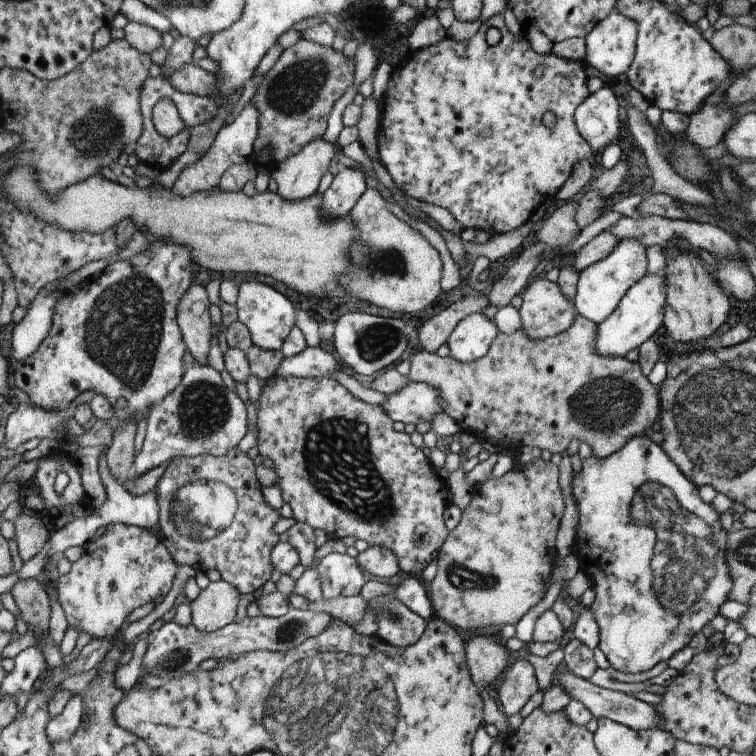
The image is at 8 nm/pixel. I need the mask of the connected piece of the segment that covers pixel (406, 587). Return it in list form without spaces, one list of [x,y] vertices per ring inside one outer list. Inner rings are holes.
[[[403,576],[403,580],[397,584],[397,590],[393,594],[393,598],[397,602],[407,606],[411,612],[419,614],[421,618],[429,620],[429,618],[433,618],[433,604],[427,596],[429,594],[423,588],[423,580],[413,578],[413,576]]]

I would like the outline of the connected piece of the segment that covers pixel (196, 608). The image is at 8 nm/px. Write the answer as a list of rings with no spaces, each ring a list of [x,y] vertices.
[[[213,582],[191,602],[191,624],[201,632],[217,632],[235,622],[241,590],[231,582]]]

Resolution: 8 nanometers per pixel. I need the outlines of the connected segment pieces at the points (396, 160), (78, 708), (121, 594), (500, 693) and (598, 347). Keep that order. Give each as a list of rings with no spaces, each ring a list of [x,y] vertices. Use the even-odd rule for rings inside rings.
[[[503,14],[491,16],[489,20],[485,20],[479,30],[475,32],[475,36],[471,36],[469,40],[455,40],[451,34],[447,38],[443,38],[441,42],[423,48],[423,50],[415,50],[409,52],[399,66],[393,72],[393,80],[389,82],[389,92],[385,98],[385,106],[383,106],[383,118],[381,118],[381,134],[379,134],[379,152],[381,152],[381,162],[385,166],[385,170],[391,174],[395,186],[403,192],[403,196],[411,196],[419,202],[427,202],[427,204],[435,204],[441,208],[447,208],[453,218],[461,224],[461,228],[473,228],[473,230],[485,230],[491,236],[499,236],[511,230],[521,228],[525,222],[529,222],[529,218],[533,214],[537,214],[537,206],[547,204],[549,200],[555,200],[555,194],[561,190],[561,186],[565,184],[565,180],[573,174],[573,166],[581,160],[591,158],[591,146],[581,138],[581,134],[577,132],[575,120],[573,120],[573,112],[577,110],[577,106],[589,96],[587,92],[587,76],[585,76],[585,66],[581,62],[571,62],[571,60],[563,60],[555,54],[535,54],[529,48],[527,38],[521,34],[521,38],[517,38],[515,34],[511,34],[511,30],[507,30],[505,26],[505,18]],[[489,28],[497,28],[501,38],[499,44],[495,46],[487,46],[485,42],[485,32]],[[543,66],[543,74],[539,78],[533,76],[533,70]]]
[[[75,694],[67,704],[65,714],[59,718],[51,718],[47,730],[49,730],[49,738],[53,740],[53,746],[59,742],[71,740],[79,732],[83,722],[83,706],[85,706],[83,694]]]
[[[113,524],[107,526],[107,532],[103,538],[93,538],[85,550],[83,556],[71,566],[71,572],[67,576],[59,576],[59,604],[67,616],[67,622],[71,628],[75,628],[81,638],[79,642],[87,642],[91,638],[95,640],[113,640],[121,630],[129,624],[129,616],[143,608],[143,606],[157,606],[165,600],[165,596],[171,592],[175,578],[177,578],[179,564],[175,564],[173,556],[167,550],[167,542],[157,540],[153,534],[149,534],[145,528],[135,524]]]
[[[517,660],[501,674],[499,684],[493,688],[493,698],[499,704],[499,710],[509,718],[511,714],[521,712],[531,694],[539,690],[535,680],[535,668],[529,660]]]
[[[657,272],[651,276],[643,276],[637,284],[629,288],[629,292],[619,300],[617,308],[597,324],[595,330],[595,352],[603,358],[625,358],[625,354],[633,348],[639,348],[647,342],[653,332],[661,326],[663,308],[665,308],[665,274]]]

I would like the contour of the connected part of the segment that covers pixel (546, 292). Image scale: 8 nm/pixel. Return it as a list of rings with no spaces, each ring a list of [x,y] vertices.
[[[547,278],[531,282],[521,292],[521,328],[533,338],[553,338],[555,334],[573,326],[577,318],[575,302],[569,300],[557,282]]]

